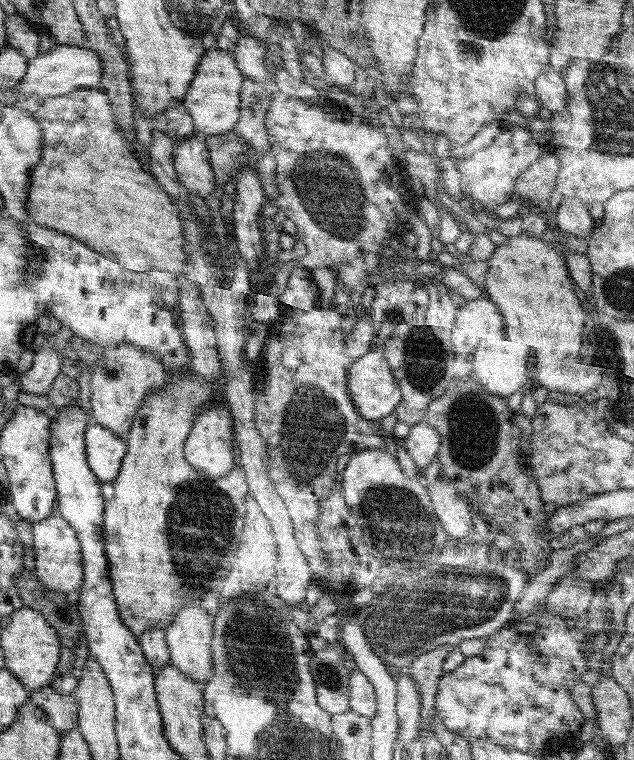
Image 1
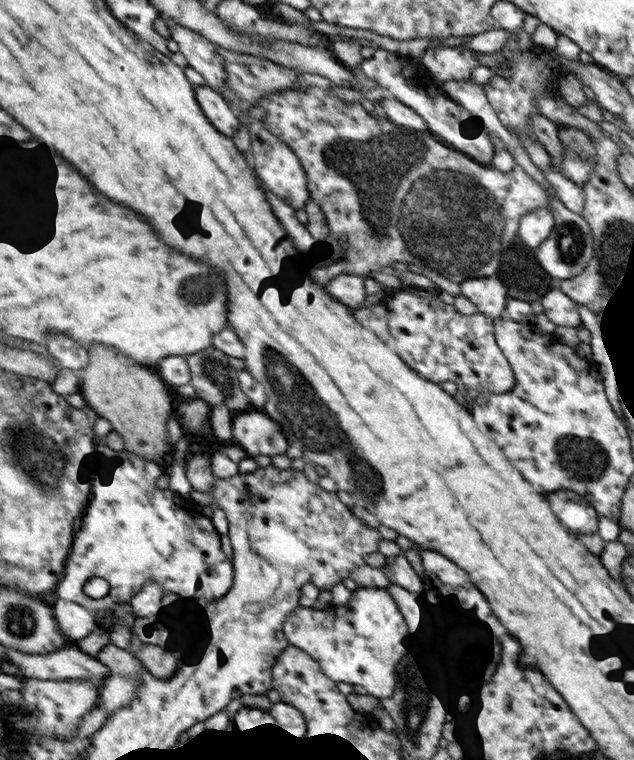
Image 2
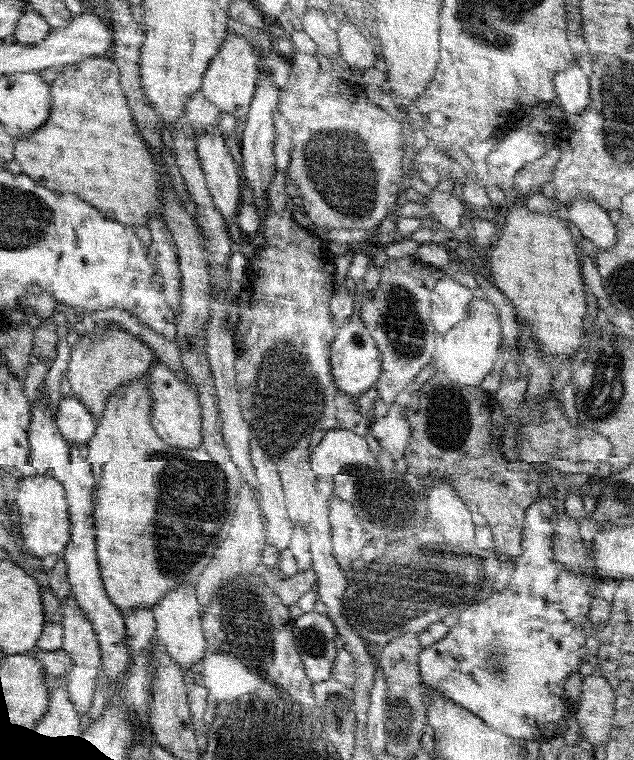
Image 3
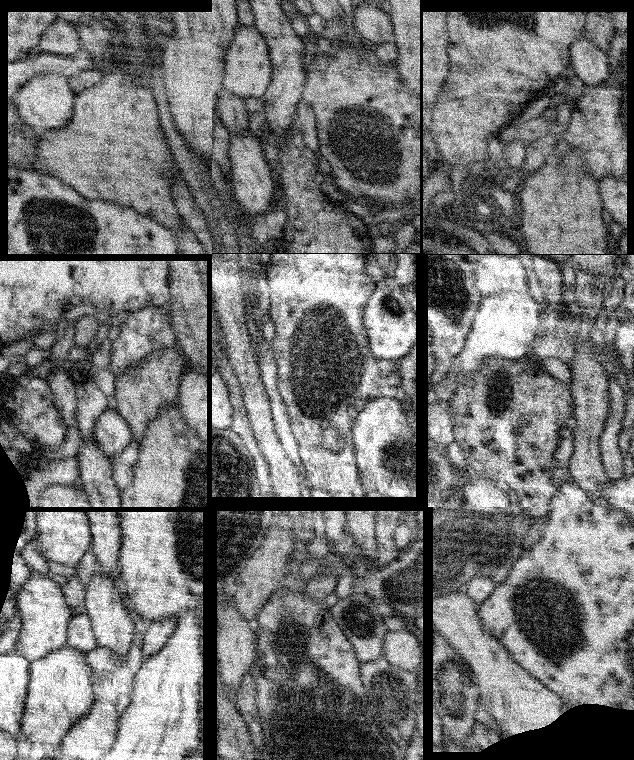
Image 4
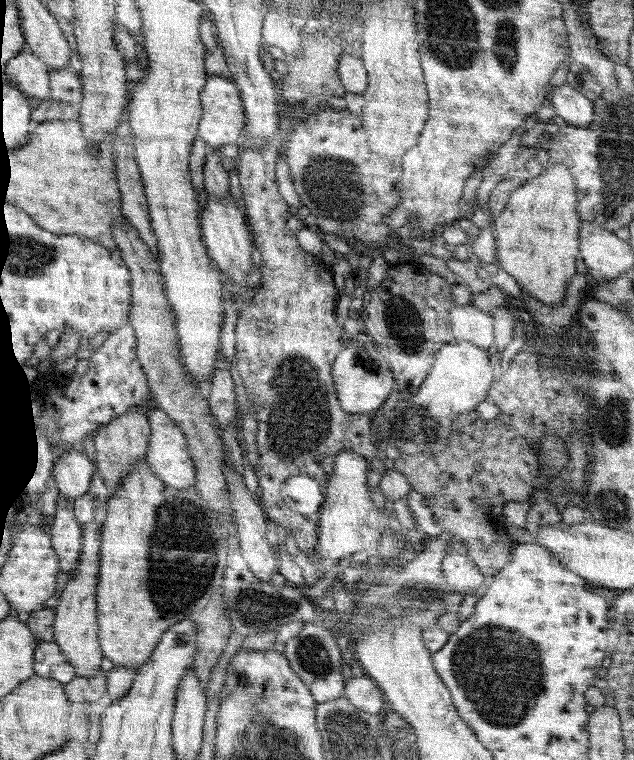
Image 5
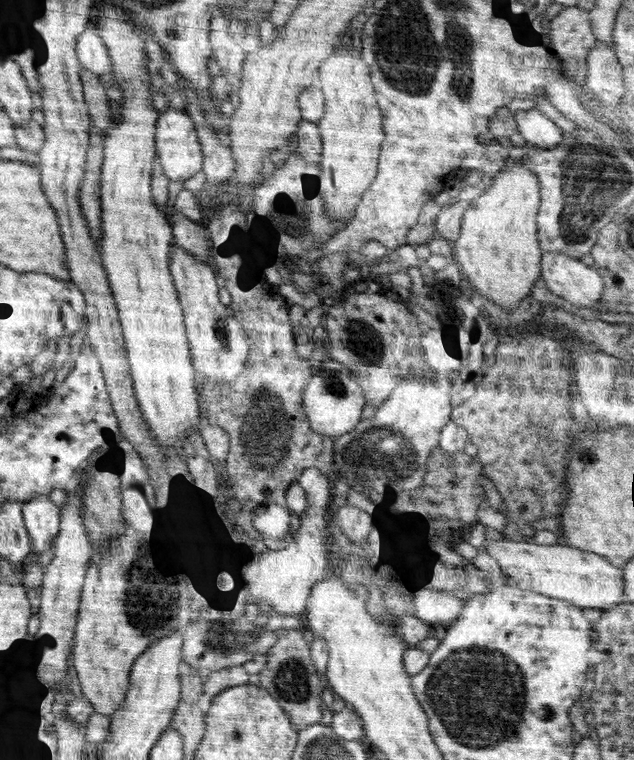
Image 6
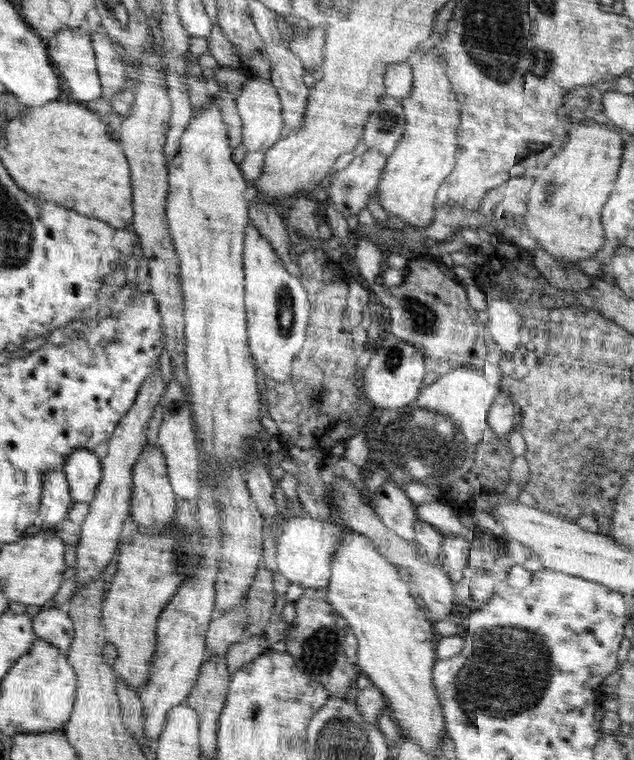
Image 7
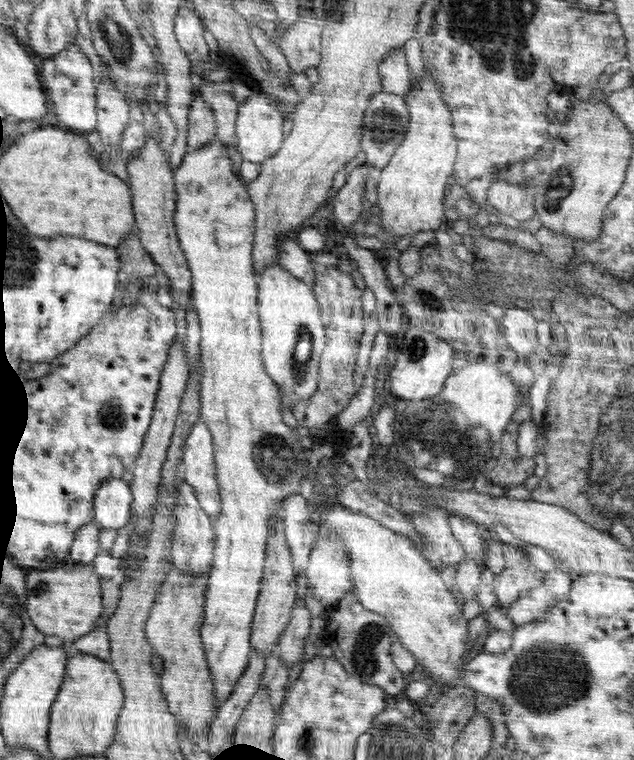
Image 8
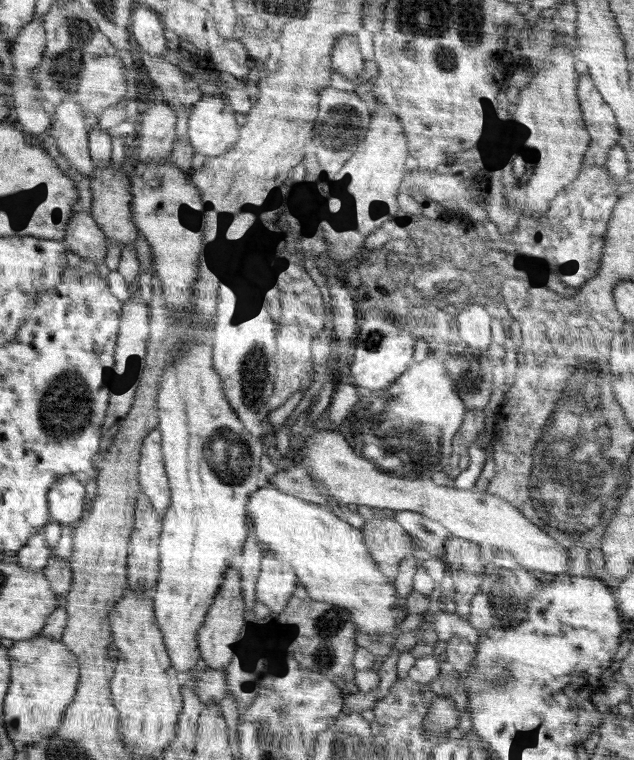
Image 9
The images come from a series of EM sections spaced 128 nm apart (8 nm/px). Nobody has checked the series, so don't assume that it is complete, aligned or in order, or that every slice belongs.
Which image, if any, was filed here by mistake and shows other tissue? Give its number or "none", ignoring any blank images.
2

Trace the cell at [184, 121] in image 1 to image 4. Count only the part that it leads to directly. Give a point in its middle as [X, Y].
[231, 110]

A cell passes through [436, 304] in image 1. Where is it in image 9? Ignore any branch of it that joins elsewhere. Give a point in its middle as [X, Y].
[474, 322]

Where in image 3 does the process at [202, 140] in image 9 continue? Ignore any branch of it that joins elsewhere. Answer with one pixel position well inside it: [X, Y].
[231, 81]

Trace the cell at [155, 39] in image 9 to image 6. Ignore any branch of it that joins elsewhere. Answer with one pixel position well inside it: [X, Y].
[91, 52]

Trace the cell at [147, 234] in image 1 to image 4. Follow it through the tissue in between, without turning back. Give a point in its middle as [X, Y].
[116, 128]

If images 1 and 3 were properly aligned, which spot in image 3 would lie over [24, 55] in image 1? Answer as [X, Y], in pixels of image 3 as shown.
[45, 21]

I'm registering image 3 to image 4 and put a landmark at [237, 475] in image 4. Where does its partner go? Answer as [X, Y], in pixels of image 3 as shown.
[212, 499]

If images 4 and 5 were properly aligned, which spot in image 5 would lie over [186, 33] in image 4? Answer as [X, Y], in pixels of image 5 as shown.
[151, 64]

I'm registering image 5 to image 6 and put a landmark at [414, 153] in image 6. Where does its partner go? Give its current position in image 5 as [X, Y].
[454, 128]

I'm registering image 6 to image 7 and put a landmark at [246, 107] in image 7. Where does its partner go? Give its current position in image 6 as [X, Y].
[163, 144]

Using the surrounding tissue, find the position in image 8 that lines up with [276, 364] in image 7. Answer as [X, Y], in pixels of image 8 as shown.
[296, 370]

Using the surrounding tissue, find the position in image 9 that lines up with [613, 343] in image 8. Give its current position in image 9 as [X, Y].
[569, 340]

